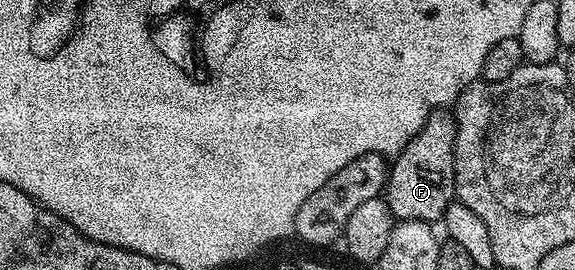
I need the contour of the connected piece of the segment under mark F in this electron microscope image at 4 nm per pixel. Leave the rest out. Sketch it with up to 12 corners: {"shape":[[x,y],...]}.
{"shape":[[449,107],[430,113],[389,165],[384,199],[398,220],[441,221],[454,195]]}

